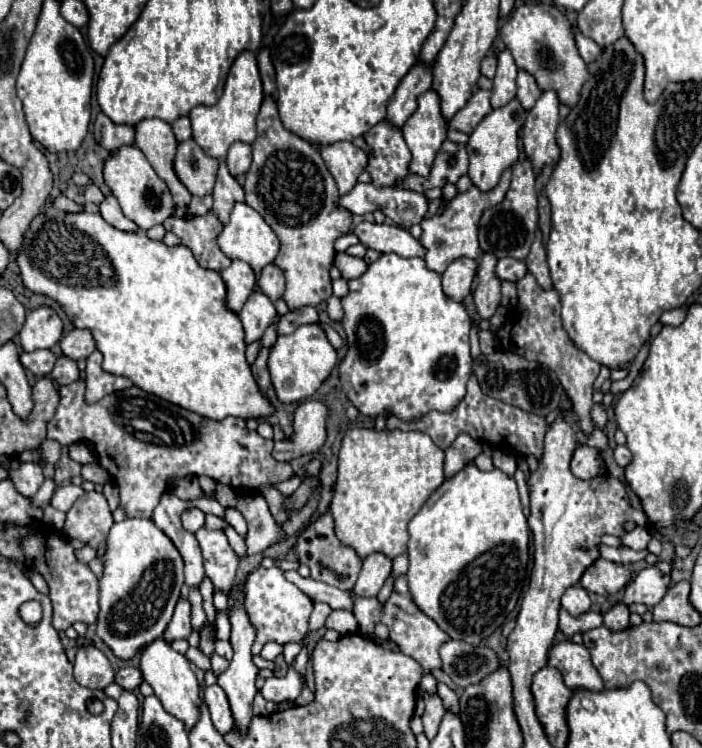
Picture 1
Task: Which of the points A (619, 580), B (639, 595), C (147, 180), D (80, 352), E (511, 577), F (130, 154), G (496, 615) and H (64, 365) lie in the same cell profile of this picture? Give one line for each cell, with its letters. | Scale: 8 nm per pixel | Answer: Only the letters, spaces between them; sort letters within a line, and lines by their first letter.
A
B
C F
D
E G
H

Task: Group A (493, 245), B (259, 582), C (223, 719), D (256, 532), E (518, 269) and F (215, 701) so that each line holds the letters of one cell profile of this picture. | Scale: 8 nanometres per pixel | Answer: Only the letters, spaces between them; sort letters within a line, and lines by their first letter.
A
B
C F
D
E

